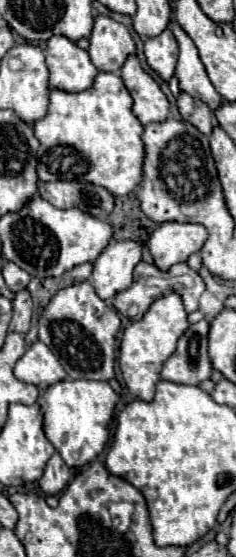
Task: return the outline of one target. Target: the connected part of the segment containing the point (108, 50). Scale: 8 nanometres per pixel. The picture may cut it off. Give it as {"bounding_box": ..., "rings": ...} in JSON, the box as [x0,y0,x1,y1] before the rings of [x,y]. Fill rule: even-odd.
{"bounding_box":[90,16,136,72],"rings":[[[96,16],[90,36],[90,58],[100,72],[118,72],[126,56],[134,52],[136,44],[122,24],[106,16]]]}

